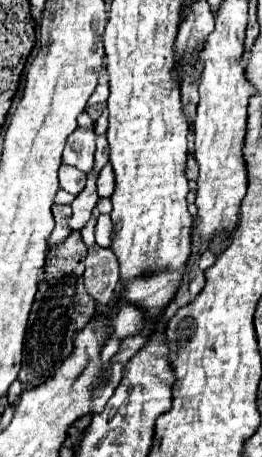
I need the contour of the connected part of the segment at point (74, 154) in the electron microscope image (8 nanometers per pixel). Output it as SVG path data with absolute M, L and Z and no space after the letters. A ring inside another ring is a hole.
M95 126L77 128L69 138L63 150L63 162L75 166L89 174L93 170L93 154L95 154Z

